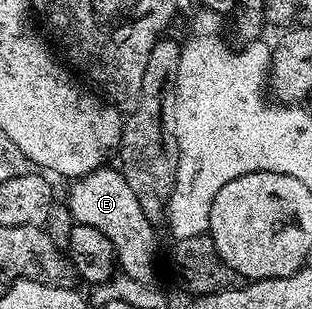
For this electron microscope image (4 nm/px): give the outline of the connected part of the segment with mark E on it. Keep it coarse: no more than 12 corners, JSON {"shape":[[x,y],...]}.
{"shape":[[118,168],[70,182],[76,222],[113,243],[122,276],[155,285],[156,227]]}

